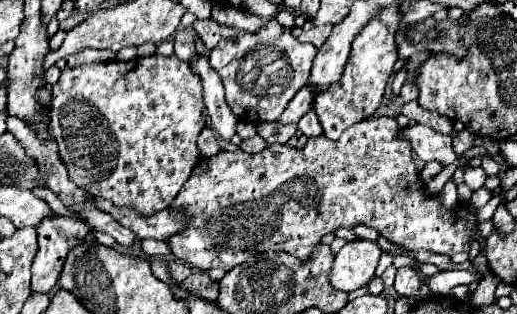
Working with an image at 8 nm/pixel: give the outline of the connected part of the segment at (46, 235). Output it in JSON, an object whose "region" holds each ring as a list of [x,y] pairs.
{"region":[[[55,216],[51,222],[43,222],[43,226],[39,226],[37,230],[37,238],[39,238],[39,252],[37,256],[33,258],[33,278],[31,278],[31,290],[33,292],[51,292],[59,280],[59,274],[61,274],[61,268],[65,264],[65,258],[67,254],[85,242],[85,238],[93,234],[93,242],[95,244],[103,244],[103,246],[115,246],[115,240],[109,236],[109,234],[103,234],[103,232],[97,232],[93,230],[91,226],[87,226],[85,222],[79,222],[79,220],[73,220],[73,218],[65,218],[65,216]]]}

